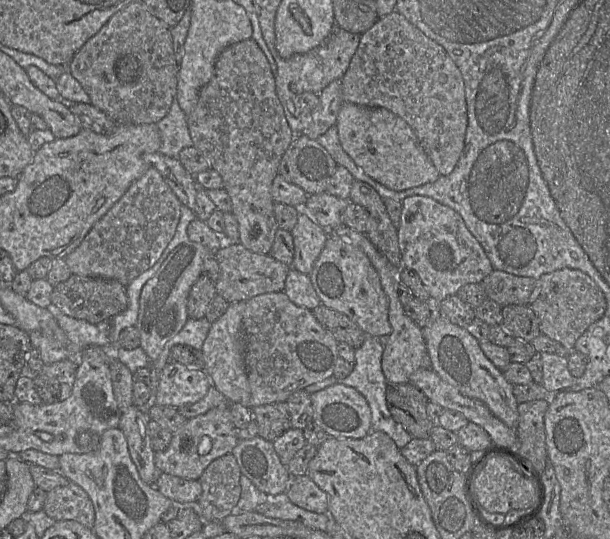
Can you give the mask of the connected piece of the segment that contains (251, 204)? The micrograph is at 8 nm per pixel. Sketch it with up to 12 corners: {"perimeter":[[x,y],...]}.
{"perimeter":[[252,38],[225,47],[187,124],[239,243],[269,254],[296,136]]}

